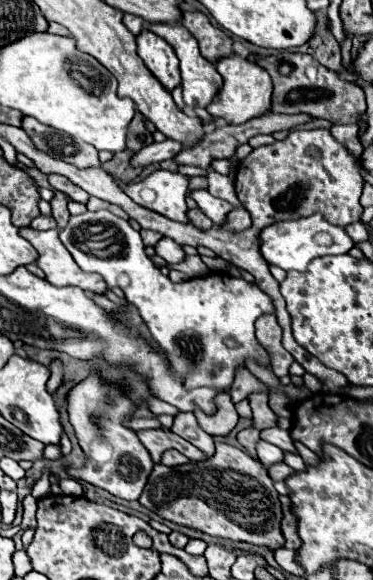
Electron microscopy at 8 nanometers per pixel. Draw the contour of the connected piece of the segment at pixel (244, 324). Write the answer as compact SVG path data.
M86 211L70 217L68 225L60 231L60 241L82 271L98 273L110 289L120 287L124 291L126 299L140 311L172 367L184 375L188 389L216 387L228 391L234 381L234 371L242 367L248 357L260 365L270 365L268 353L254 337L254 321L264 313L274 313L274 305L256 283L216 273L176 285L154 267L144 251L140 233L110 211Z

